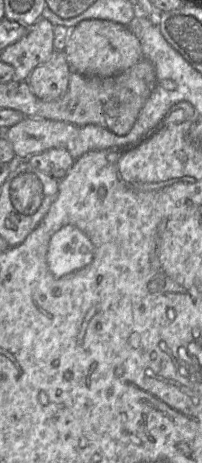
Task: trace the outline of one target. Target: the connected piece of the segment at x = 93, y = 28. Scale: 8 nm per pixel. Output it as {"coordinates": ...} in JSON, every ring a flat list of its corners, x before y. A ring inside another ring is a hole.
{"coordinates":[[86,19,70,29,63,51,70,72,100,77,123,72,143,58,140,42,127,26,103,19]]}

